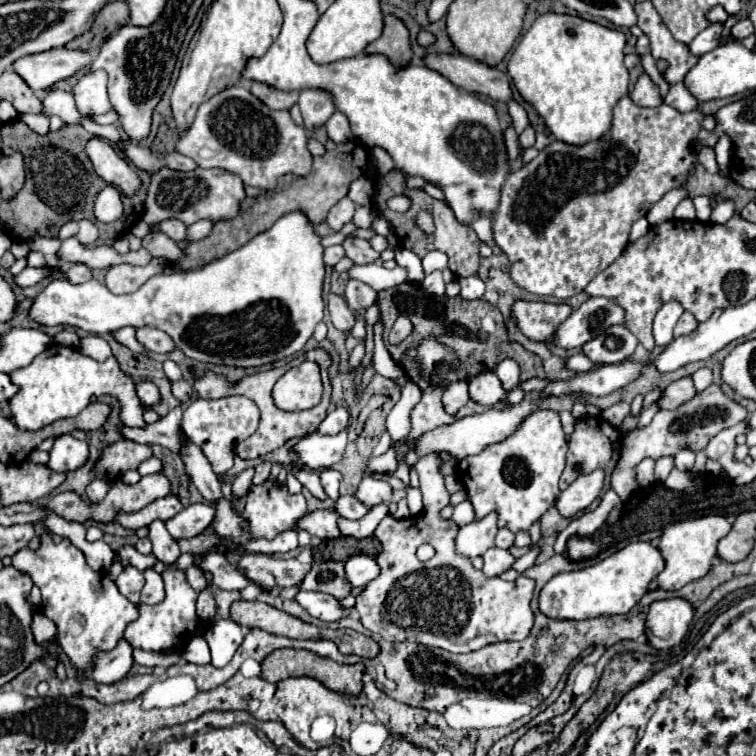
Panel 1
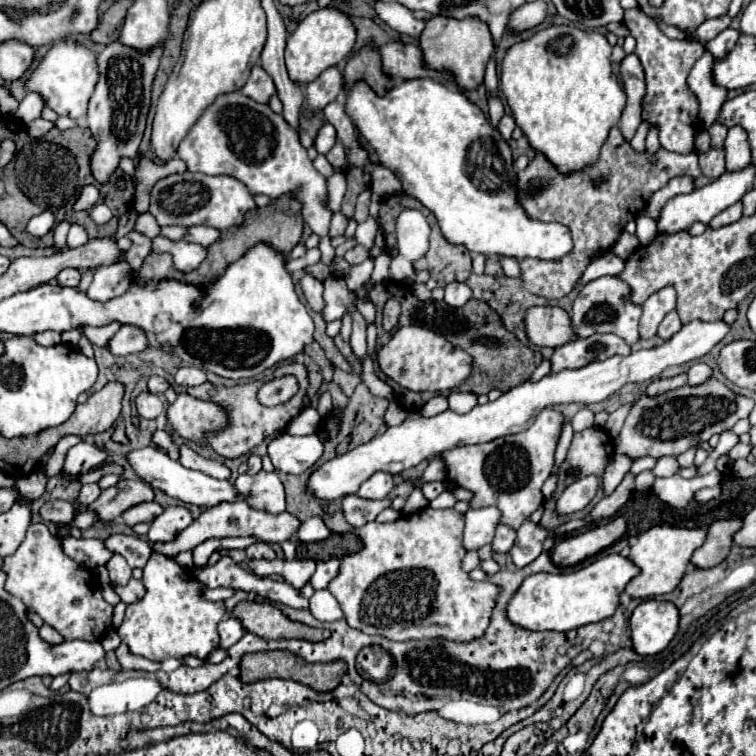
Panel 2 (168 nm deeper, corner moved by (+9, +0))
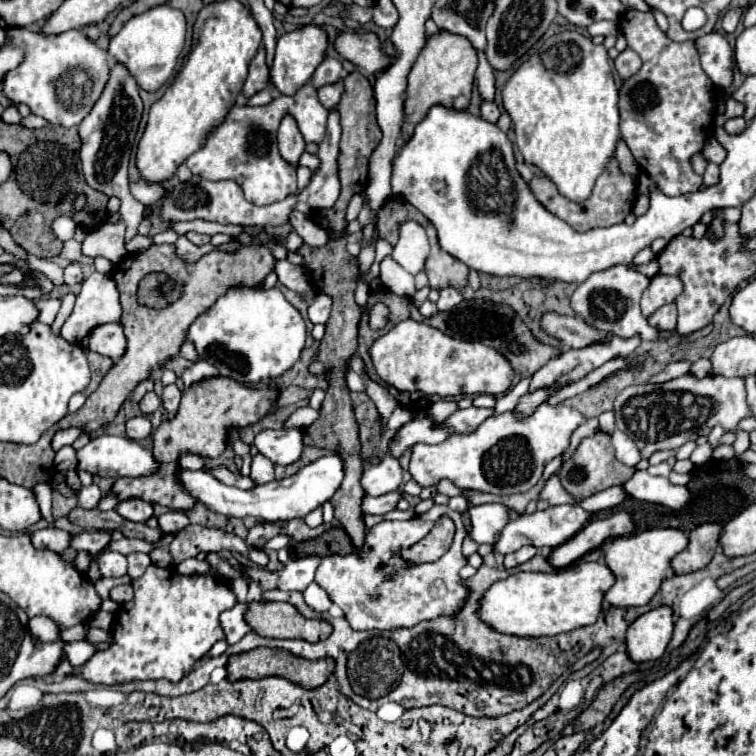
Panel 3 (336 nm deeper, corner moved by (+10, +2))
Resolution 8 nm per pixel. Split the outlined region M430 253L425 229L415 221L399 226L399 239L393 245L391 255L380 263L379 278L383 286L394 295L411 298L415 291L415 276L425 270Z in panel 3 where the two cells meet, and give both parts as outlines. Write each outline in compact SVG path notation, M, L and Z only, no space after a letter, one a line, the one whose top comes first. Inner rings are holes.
M407 221L399 226L399 239L393 245L391 256L406 272L416 276L425 270L429 253L429 239L421 225Z
M391 255L384 257L379 266L379 278L383 286L387 287L394 295L411 298L415 291L415 275L403 269Z

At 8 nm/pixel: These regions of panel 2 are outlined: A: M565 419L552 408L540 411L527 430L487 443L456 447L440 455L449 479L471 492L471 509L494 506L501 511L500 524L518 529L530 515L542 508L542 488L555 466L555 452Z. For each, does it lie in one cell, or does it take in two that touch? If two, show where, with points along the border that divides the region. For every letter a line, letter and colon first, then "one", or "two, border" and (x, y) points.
A: one

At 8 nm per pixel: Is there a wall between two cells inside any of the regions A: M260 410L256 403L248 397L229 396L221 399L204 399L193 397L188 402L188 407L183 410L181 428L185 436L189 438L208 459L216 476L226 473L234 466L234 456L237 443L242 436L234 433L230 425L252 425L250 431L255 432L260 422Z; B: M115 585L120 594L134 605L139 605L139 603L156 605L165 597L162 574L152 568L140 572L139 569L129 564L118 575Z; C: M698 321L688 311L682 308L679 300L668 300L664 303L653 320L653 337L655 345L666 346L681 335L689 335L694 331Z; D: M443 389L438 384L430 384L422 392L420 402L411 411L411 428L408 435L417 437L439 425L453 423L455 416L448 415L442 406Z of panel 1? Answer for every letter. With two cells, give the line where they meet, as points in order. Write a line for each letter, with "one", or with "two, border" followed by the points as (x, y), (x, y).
A: one
B: two, border (143, 572), (144, 584), (141, 588), (139, 602)
C: two, border (684, 310), (673, 326), (672, 334), (675, 337)
D: one

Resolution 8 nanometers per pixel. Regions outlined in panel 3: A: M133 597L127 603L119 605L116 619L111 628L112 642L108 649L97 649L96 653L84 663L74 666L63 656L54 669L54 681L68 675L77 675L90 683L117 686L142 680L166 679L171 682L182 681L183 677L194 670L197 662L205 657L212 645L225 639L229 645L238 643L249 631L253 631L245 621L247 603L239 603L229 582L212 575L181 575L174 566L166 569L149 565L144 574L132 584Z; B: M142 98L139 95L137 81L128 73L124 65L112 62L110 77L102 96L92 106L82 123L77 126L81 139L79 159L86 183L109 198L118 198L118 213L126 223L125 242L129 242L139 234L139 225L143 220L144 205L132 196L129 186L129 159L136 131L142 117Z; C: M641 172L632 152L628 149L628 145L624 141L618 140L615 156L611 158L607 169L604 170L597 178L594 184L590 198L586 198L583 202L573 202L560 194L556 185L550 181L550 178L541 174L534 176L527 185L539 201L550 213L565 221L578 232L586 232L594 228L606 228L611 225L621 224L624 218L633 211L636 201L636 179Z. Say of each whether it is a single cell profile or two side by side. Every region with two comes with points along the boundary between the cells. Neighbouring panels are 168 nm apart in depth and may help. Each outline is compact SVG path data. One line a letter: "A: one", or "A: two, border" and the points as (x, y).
A: two, border (238, 602), (224, 610), (218, 617), (225, 638)
B: one
C: two, border (614, 156), (620, 170), (634, 180)

